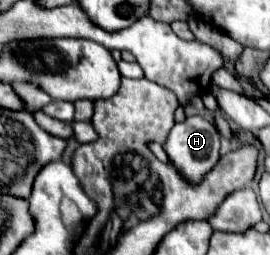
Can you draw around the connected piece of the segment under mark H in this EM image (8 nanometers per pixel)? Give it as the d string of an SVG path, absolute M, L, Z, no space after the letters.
M187 116L181 124L175 124L167 136L167 140L163 142L163 150L169 156L169 162L173 164L173 168L185 176L185 180L189 180L191 184L201 184L203 178L207 176L207 172L211 172L211 168L219 162L219 132L217 128L201 118L201 116Z

